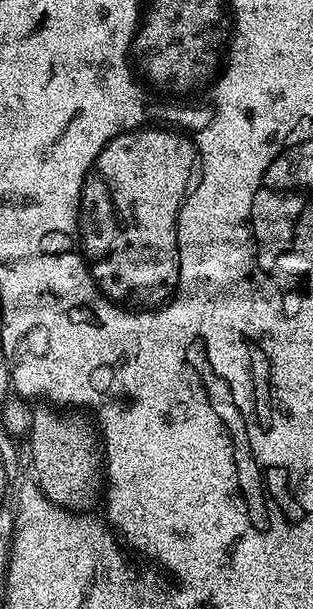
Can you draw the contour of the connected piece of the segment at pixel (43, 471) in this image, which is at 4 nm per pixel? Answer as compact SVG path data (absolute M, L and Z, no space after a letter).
M44 408L45 410L39 412L36 411L33 415L33 419L31 421L31 428L27 433L27 441L29 440L29 452L31 454L31 462L33 464L33 468L36 472L35 476L37 478L36 485L38 486L39 490L43 493L44 496L47 496L54 504L58 505L59 507L63 507L68 511L78 511L78 510L85 510L89 504L93 503L95 500L95 495L100 495L101 492L101 469L104 467L105 460L104 457L101 455L101 440L100 437L97 435L96 429L94 427L89 428L85 423L75 419L69 418L67 416L61 416L55 412L54 409L51 408Z

